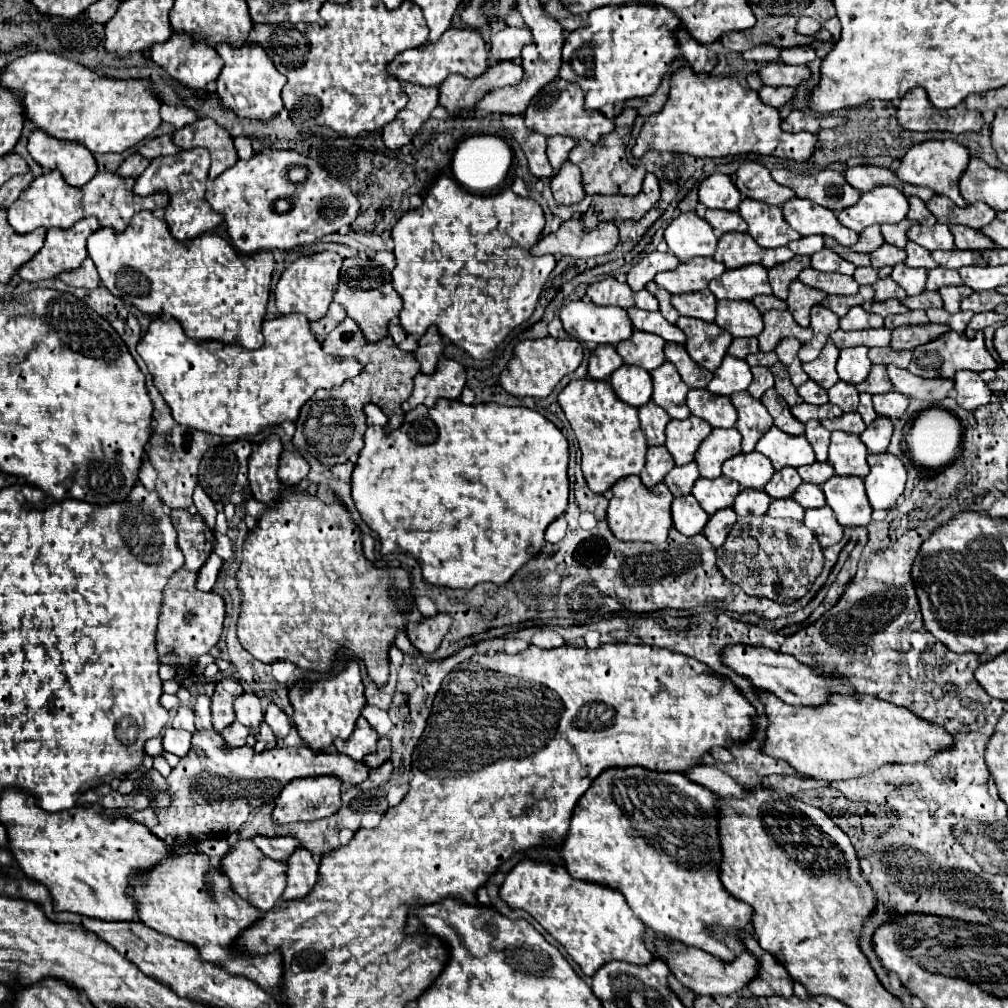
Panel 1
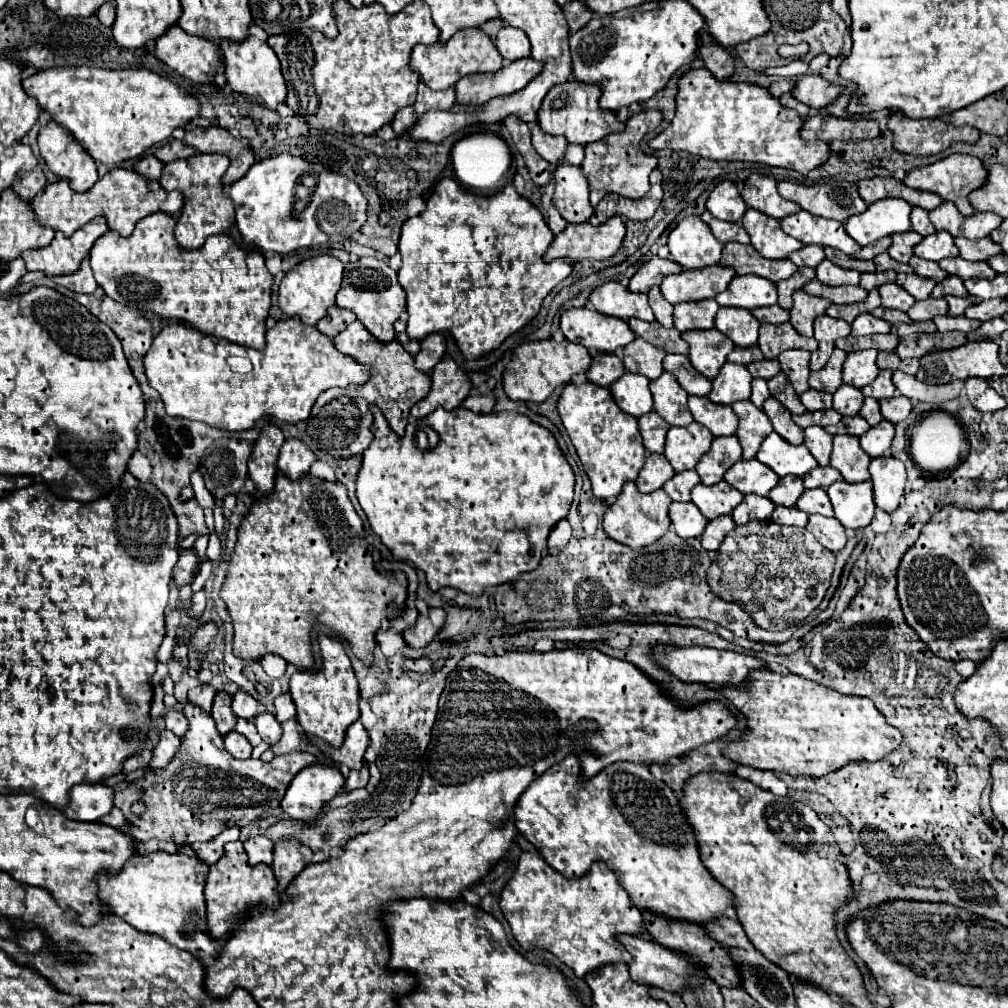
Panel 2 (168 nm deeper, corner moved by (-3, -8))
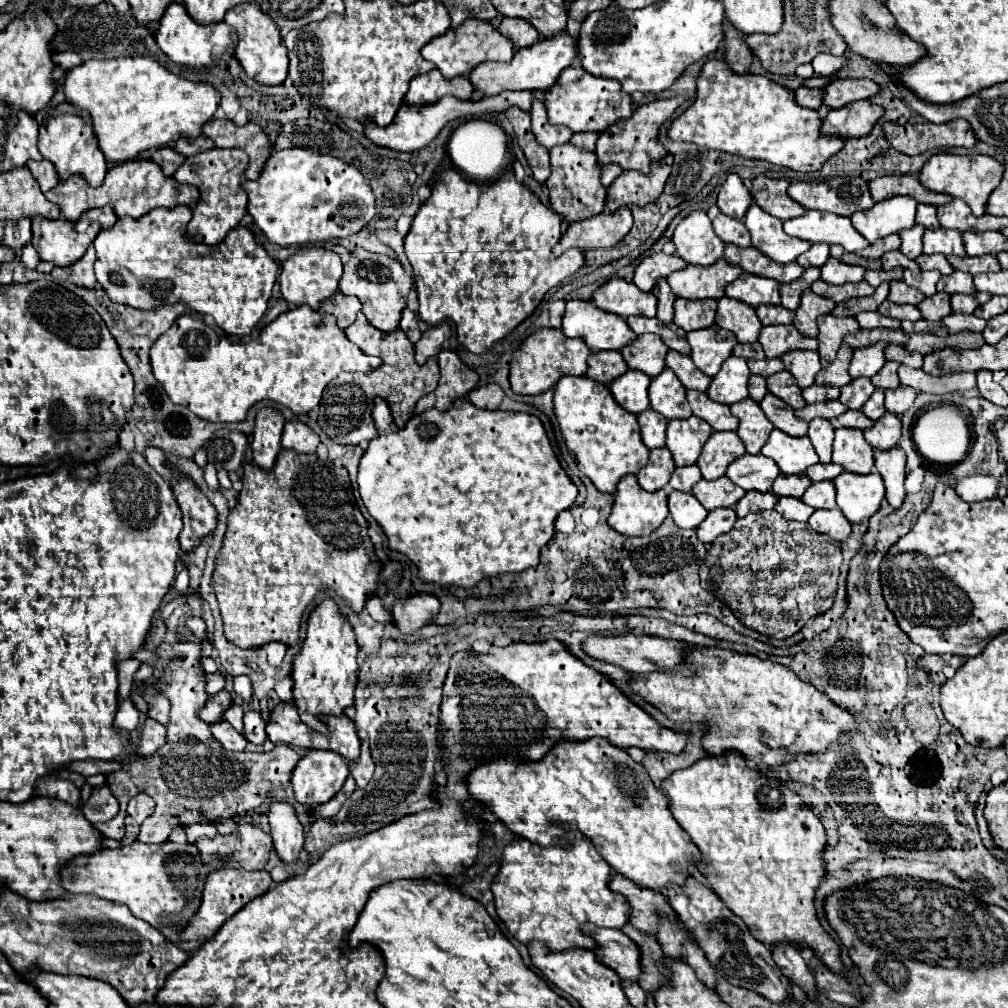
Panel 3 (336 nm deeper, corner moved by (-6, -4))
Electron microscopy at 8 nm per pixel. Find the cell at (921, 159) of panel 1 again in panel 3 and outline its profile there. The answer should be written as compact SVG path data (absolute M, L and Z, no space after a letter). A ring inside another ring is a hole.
M937 153L933 155L925 167L919 173L919 181L923 187L937 191L937 193L947 193L957 199L963 199L975 217L985 213L987 199L993 193L993 189L1001 183L1003 179L1003 165L995 161L993 157L987 155L951 155L951 153Z

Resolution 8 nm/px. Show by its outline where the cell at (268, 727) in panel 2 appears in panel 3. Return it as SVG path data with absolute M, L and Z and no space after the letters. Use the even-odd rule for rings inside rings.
M247 711L243 717L243 737L253 745L263 745L267 739L265 735L265 721L261 719L259 711Z

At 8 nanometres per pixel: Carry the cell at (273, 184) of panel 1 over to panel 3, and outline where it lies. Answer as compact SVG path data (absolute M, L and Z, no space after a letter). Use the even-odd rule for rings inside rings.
M299 147L277 151L257 181L245 181L249 215L265 237L281 247L307 241L329 241L359 233L375 215L375 195L361 171L343 159L309 153Z

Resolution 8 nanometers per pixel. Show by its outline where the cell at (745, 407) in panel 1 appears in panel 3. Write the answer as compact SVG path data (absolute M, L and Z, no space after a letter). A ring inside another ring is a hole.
M753 399L733 403L731 413L739 419L737 435L741 437L747 453L759 453L765 441L769 439L773 423L767 421L761 407Z

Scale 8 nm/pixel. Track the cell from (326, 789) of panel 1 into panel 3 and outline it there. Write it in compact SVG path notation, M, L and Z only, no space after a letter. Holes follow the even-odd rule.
M307 751L293 771L291 785L295 799L307 807L327 803L341 791L347 775L347 763L341 755L335 755L335 751Z

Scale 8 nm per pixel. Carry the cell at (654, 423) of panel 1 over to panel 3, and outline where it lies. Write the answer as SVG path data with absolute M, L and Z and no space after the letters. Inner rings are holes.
M647 409L647 411L643 411L643 413L637 415L637 421L639 421L639 427L641 427L643 443L649 449L665 447L665 427L667 427L667 419L661 413L657 413L653 409Z

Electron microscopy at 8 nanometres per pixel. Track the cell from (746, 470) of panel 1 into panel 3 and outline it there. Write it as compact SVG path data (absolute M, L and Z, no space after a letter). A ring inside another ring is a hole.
M745 453L739 459L735 459L727 469L727 477L745 491L749 489L771 491L771 485L777 479L777 475L779 475L777 463L761 453L757 455Z

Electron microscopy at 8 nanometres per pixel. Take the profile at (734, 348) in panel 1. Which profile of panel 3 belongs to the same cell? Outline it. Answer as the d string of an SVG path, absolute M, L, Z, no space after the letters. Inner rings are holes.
M737 343L737 345L733 347L733 355L743 357L743 359L763 359L763 357L765 357L765 353L763 353L763 349L761 349L759 343L751 343L751 345L741 345L741 343Z

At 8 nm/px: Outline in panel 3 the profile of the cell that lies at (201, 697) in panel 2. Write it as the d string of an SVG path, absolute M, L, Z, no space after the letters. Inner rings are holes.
M221 673L207 675L207 693L213 695L215 691L221 691L225 687L225 677Z

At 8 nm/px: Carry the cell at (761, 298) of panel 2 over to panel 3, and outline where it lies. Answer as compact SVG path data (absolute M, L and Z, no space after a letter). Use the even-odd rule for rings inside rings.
M743 273L743 275L739 275L739 279L729 283L725 287L725 295L731 299L737 299L737 301L743 301L751 307L757 307L761 303L781 305L779 283L775 283L775 279L755 277L751 273Z

